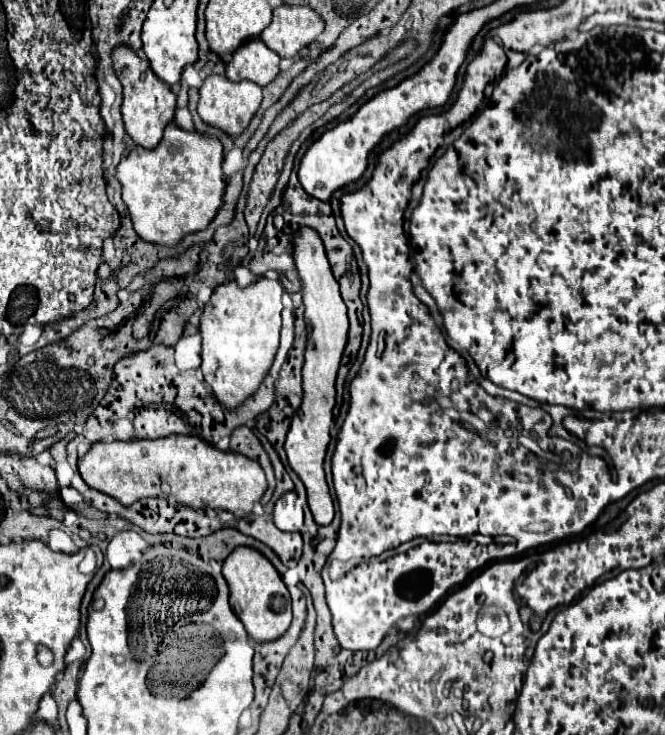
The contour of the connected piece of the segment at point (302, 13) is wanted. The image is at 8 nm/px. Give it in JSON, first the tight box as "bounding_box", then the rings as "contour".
{"bounding_box":[260,6,324,58],"contour":[[[288,6],[274,8],[274,18],[264,28],[260,38],[264,44],[282,58],[292,58],[296,52],[324,30],[324,20],[310,6]]]}

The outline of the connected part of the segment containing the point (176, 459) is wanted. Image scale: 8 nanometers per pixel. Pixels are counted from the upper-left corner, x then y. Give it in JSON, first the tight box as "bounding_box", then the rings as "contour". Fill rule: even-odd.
{"bounding_box":[78,434,266,512],"contour":[[[170,434],[168,438],[156,438],[156,440],[132,440],[132,442],[96,442],[80,460],[78,460],[78,472],[82,480],[94,488],[100,490],[112,498],[116,498],[120,504],[130,506],[136,500],[158,496],[162,492],[164,496],[174,496],[180,504],[186,504],[194,510],[198,508],[214,508],[214,510],[242,510],[252,512],[254,502],[258,502],[266,490],[266,478],[264,470],[258,462],[252,462],[250,458],[244,458],[244,454],[236,452],[224,452],[212,446],[210,442],[204,442],[200,438],[184,436],[184,434]]]}

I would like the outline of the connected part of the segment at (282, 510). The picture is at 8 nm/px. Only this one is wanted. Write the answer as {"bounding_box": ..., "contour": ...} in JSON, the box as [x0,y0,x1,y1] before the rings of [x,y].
{"bounding_box":[272,490,304,532],"contour":[[[294,490],[282,494],[274,504],[272,516],[274,516],[274,524],[280,530],[298,532],[304,522],[304,510],[302,510],[302,502],[300,502],[298,494]]]}

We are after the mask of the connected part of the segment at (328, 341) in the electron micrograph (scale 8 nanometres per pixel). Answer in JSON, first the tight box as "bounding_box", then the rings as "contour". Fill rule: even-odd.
{"bounding_box":[286,230,348,526],"contour":[[[296,230],[296,238],[292,238],[292,256],[296,262],[296,270],[302,282],[302,298],[304,298],[304,318],[306,318],[306,350],[304,350],[304,366],[302,366],[302,388],[304,398],[300,408],[294,412],[290,430],[286,434],[286,456],[292,470],[304,482],[308,490],[308,506],[314,520],[320,526],[326,526],[334,518],[334,504],[330,498],[330,490],[324,478],[324,456],[330,442],[330,426],[332,426],[332,408],[336,396],[336,372],[340,366],[340,356],[346,346],[348,334],[348,316],[346,304],[340,298],[338,282],[332,276],[324,244],[316,230]]]}

